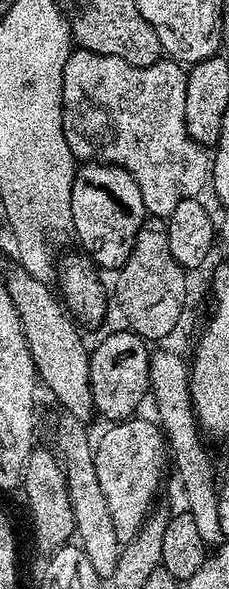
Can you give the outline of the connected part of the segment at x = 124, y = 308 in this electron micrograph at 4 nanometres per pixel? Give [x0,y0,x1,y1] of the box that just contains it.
[114,217,188,341]

